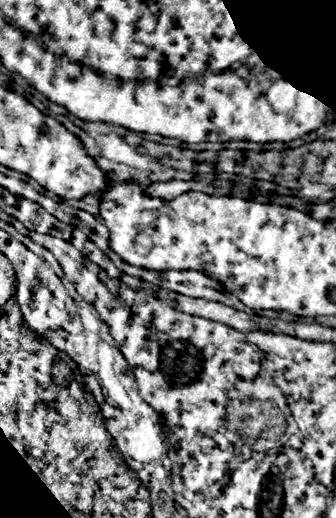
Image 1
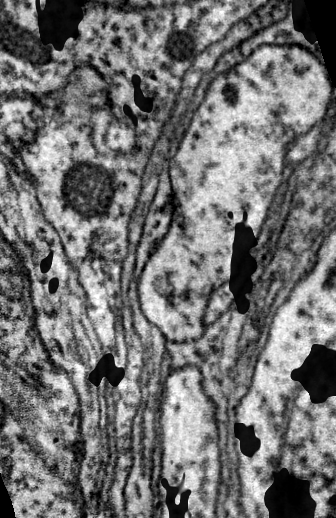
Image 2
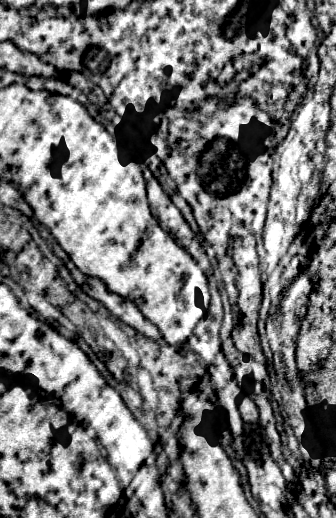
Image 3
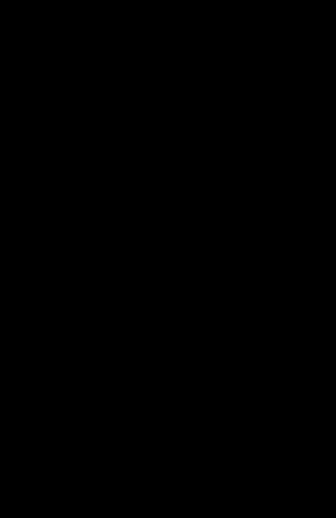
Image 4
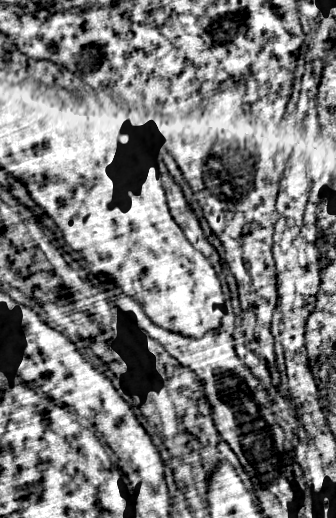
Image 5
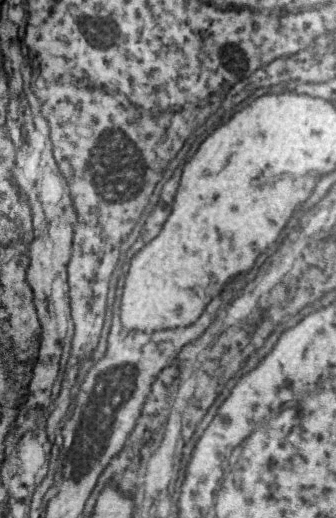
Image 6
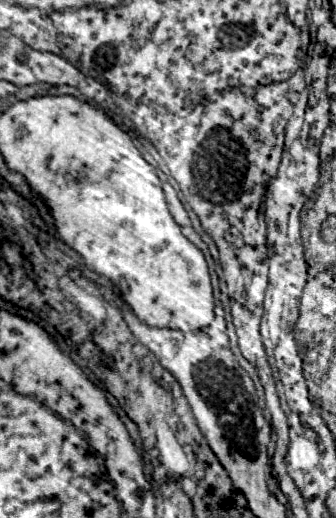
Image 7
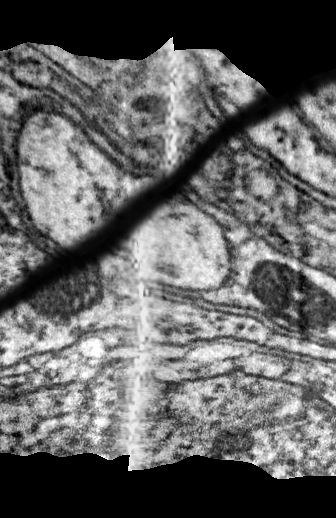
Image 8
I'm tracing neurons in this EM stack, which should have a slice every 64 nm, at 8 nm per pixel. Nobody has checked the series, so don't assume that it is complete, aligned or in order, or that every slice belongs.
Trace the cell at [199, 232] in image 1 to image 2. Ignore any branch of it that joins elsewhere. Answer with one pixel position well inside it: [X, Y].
[227, 167]

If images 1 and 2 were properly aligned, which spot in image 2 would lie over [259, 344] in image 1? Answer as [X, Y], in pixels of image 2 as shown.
[146, 137]

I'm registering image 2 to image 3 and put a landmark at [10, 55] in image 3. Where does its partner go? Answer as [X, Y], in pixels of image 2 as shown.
[258, 18]

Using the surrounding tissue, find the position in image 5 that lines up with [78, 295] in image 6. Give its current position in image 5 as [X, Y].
[267, 297]

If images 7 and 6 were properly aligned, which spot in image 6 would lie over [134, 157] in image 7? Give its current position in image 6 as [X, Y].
[201, 157]

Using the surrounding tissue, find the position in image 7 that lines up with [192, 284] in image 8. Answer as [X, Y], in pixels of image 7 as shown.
[206, 294]

